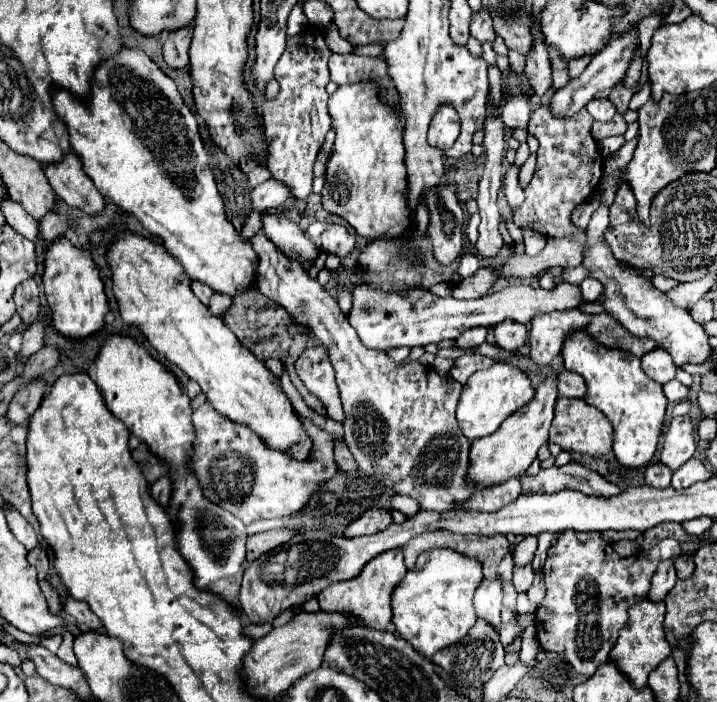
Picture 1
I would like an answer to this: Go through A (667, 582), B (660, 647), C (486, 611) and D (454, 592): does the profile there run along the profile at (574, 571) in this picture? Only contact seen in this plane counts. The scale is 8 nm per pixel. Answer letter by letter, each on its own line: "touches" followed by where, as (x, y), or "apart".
A: touches (653, 574)
B: touches (623, 626)
C: apart
D: apart

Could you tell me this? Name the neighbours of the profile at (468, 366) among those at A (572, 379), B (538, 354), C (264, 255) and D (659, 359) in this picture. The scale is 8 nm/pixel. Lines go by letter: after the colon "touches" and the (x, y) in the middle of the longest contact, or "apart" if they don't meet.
A: apart
B: apart
C: touches (455, 379)
D: apart

